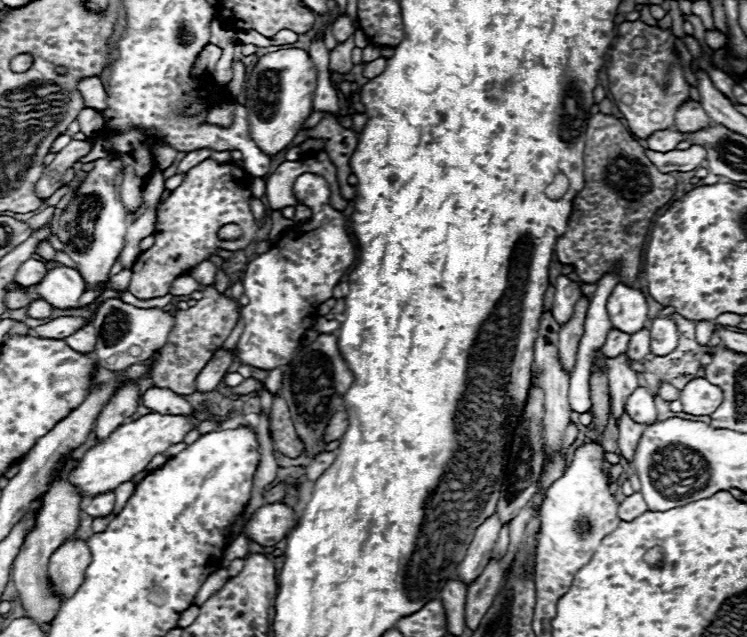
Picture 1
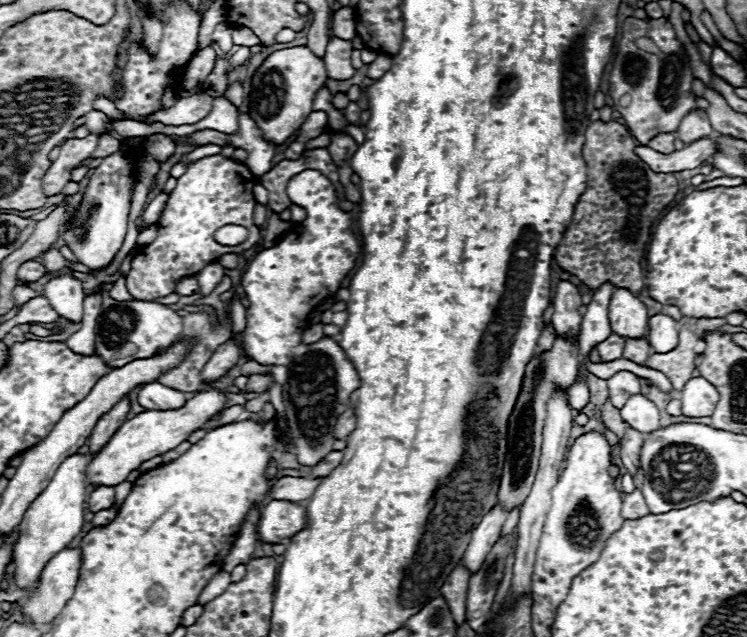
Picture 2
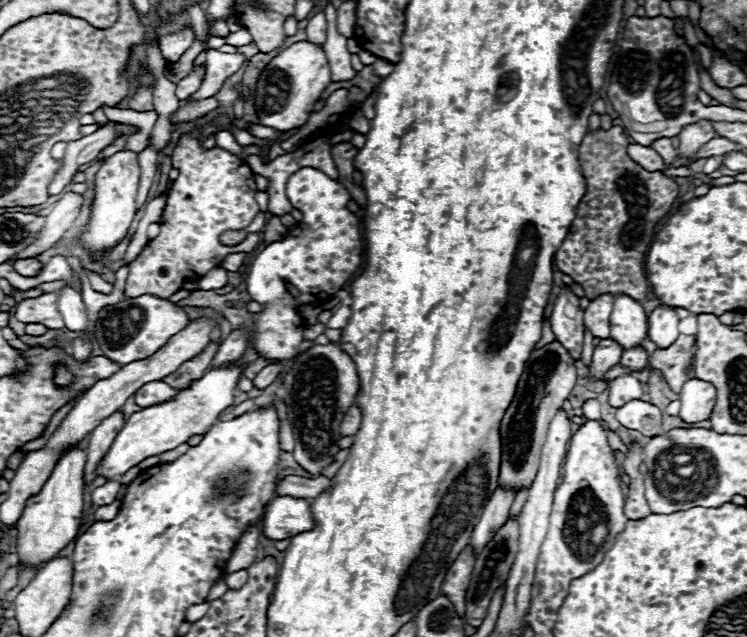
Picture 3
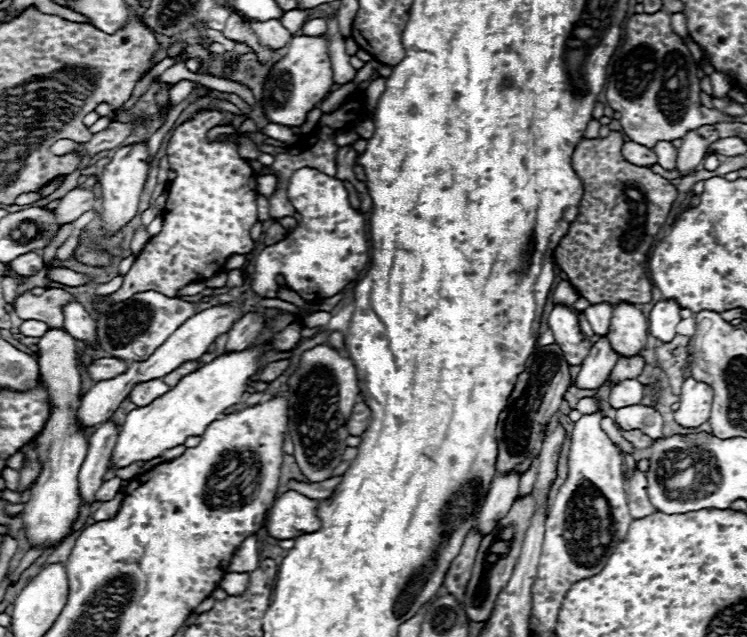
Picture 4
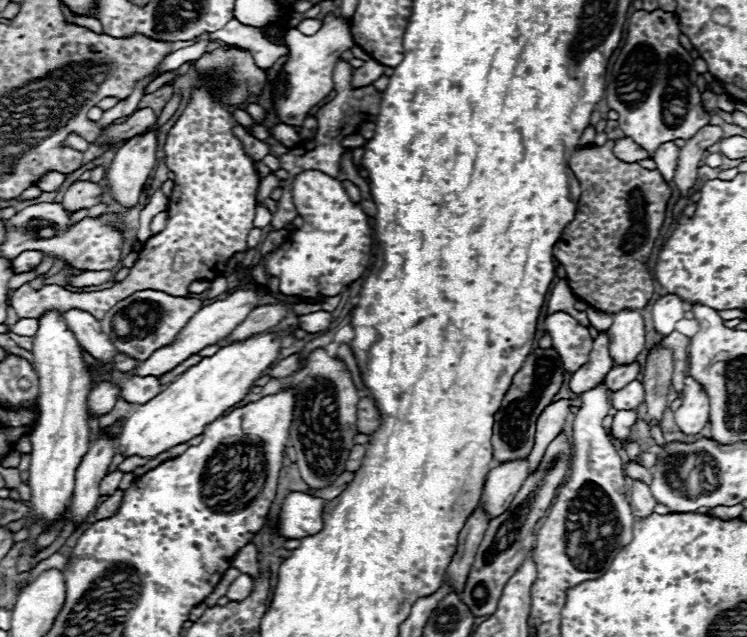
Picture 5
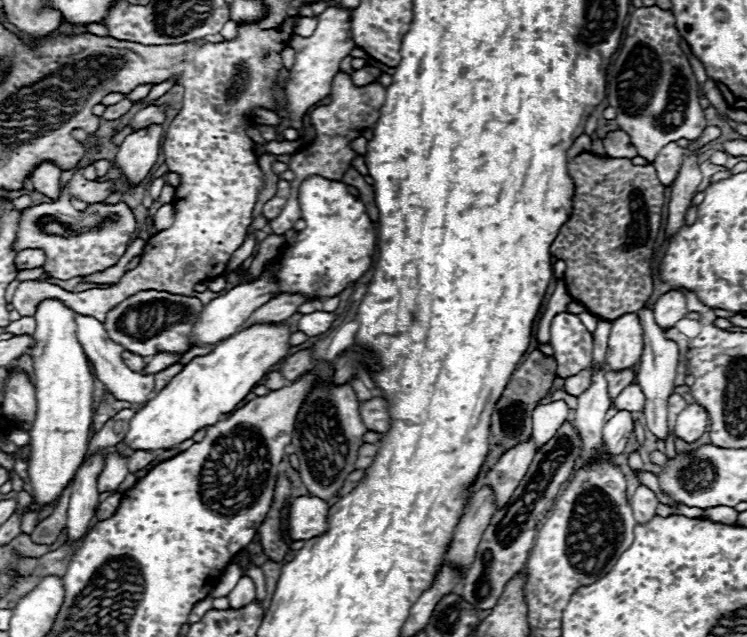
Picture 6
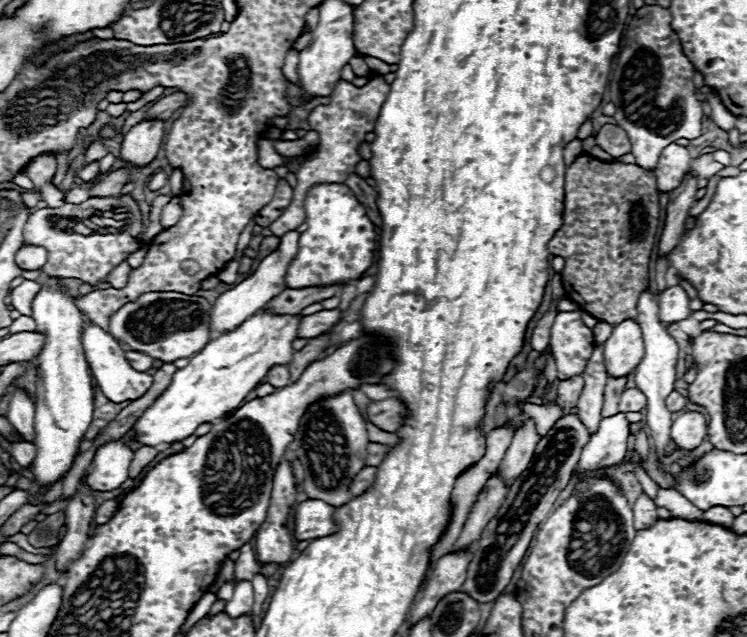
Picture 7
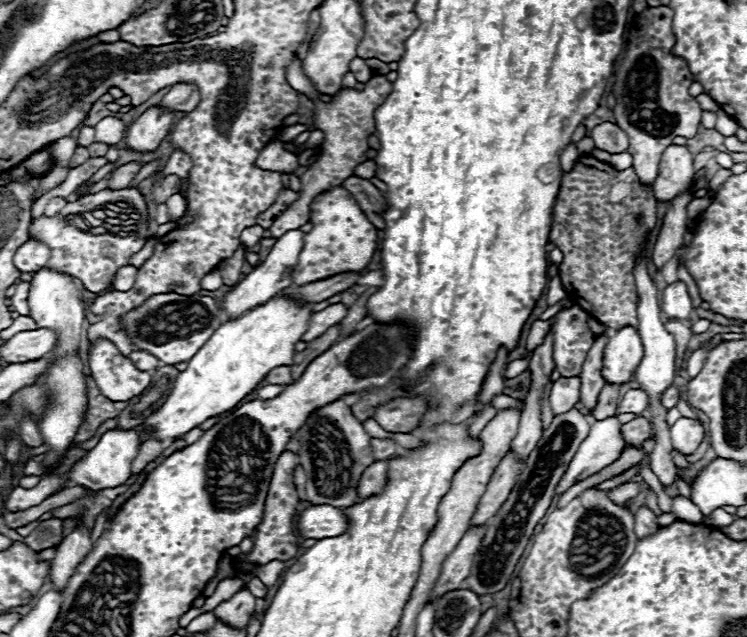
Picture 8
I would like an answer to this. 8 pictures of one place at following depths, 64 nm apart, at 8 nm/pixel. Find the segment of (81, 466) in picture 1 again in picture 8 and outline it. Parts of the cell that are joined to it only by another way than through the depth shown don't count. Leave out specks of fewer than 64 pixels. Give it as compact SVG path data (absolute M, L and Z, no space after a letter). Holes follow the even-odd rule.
M272 298L262 306L248 310L238 320L222 324L214 336L188 360L188 368L182 370L162 406L144 420L148 438L182 438L204 420L232 410L246 394L250 394L266 374L276 366L290 366L294 358L294 344L308 328L310 304L304 308L294 306L286 298Z

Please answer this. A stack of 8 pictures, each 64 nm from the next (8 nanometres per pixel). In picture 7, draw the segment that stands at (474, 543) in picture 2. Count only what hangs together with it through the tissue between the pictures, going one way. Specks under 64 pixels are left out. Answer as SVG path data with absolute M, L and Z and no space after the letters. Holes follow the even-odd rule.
M528 418L526 426L522 430L516 432L508 452L504 454L504 460L500 462L498 470L494 474L500 474L504 484L510 488L514 484L514 480L524 472L524 468L528 468L530 460L532 460L532 452L538 444L540 436L536 432L534 422Z

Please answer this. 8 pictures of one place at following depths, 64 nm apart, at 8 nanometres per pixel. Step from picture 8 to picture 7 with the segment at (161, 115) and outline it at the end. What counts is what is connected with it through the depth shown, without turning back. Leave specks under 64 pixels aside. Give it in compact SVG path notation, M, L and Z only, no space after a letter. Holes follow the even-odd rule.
M148 120L138 122L124 138L120 148L120 158L130 164L132 168L144 168L148 166L164 140L164 122L160 120Z

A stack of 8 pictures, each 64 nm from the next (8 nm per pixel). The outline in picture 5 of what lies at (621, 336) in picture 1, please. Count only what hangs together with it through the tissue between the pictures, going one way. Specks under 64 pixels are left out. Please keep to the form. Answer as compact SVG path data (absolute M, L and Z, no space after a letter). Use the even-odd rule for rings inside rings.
M600 332L598 338L594 340L588 362L584 366L580 366L568 380L572 392L582 394L588 388L596 388L596 384L604 384L604 378L612 366L614 366L614 360L608 350L608 336L606 336L606 332Z

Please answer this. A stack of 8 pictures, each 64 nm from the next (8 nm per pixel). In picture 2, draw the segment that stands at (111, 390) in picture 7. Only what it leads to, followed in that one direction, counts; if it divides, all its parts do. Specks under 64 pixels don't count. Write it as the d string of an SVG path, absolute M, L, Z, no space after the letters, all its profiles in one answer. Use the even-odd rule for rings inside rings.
M56 274L44 286L44 296L60 316L68 322L78 322L82 318L82 300L84 288L78 278L72 274ZM150 382L150 384L146 384L146 390L140 390L138 402L146 410L152 410L152 408L182 408L186 404L186 396L184 396L184 392L172 390L168 386L158 384L158 382Z

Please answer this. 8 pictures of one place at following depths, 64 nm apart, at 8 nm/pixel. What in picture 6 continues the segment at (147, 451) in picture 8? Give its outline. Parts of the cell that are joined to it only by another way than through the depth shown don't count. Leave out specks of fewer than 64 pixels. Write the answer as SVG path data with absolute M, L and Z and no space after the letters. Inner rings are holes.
M134 452L130 458L128 458L128 470L134 474L136 470L142 470L144 466L148 466L152 460L154 460L156 452Z

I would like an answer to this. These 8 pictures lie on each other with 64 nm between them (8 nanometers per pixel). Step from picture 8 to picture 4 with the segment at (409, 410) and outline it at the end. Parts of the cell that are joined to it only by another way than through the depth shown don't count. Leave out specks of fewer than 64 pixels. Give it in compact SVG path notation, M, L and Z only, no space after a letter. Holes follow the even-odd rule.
M358 402L358 404L354 406L354 410L352 410L352 416L350 416L346 428L348 428L348 432L350 432L352 436L360 436L360 434L366 430L368 420L370 420L370 410L368 410L368 406L366 406L364 402Z

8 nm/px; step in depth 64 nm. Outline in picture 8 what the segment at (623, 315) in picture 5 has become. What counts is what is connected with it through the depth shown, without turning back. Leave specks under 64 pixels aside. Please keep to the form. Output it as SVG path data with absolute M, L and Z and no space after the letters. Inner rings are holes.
M620 328L612 334L604 348L604 380L608 384L624 384L632 378L644 356L642 338L636 328Z

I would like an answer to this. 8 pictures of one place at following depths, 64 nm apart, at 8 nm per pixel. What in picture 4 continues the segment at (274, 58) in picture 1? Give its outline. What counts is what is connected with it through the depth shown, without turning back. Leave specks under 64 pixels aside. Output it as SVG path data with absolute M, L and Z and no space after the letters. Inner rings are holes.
M296 36L288 44L288 52L282 60L272 64L270 74L264 84L262 96L262 110L272 124L280 126L302 126L306 122L308 112L324 100L330 92L332 80L332 64L328 56L328 40L326 36L310 38L310 36Z

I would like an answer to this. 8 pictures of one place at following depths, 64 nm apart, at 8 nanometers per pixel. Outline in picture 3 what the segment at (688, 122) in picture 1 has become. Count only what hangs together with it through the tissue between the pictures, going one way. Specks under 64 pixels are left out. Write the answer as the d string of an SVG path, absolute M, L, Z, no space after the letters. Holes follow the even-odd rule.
M696 122L696 124L684 126L678 138L680 138L678 154L694 156L694 152L698 152L698 148L700 148L702 144L706 144L706 142L712 140L712 138L716 138L716 132L714 132L712 126L700 126L700 124Z

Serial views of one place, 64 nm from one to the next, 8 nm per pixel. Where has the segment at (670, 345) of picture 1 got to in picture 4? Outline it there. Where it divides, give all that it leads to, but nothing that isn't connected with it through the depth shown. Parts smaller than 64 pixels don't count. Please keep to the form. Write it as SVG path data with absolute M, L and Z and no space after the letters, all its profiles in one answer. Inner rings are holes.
M664 300L658 302L652 308L650 316L648 316L648 330L650 330L650 334L654 338L662 340L662 342L672 340L676 336L676 326L682 320L680 318L680 310L682 308L676 302L672 302L672 300L670 302L664 302Z

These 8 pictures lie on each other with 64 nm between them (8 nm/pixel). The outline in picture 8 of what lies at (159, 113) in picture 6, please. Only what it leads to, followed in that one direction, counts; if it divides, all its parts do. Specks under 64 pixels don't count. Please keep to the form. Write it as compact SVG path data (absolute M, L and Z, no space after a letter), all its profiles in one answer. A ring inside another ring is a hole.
M174 84L172 90L162 98L160 106L166 110L182 110L192 112L200 102L198 88L192 84Z

